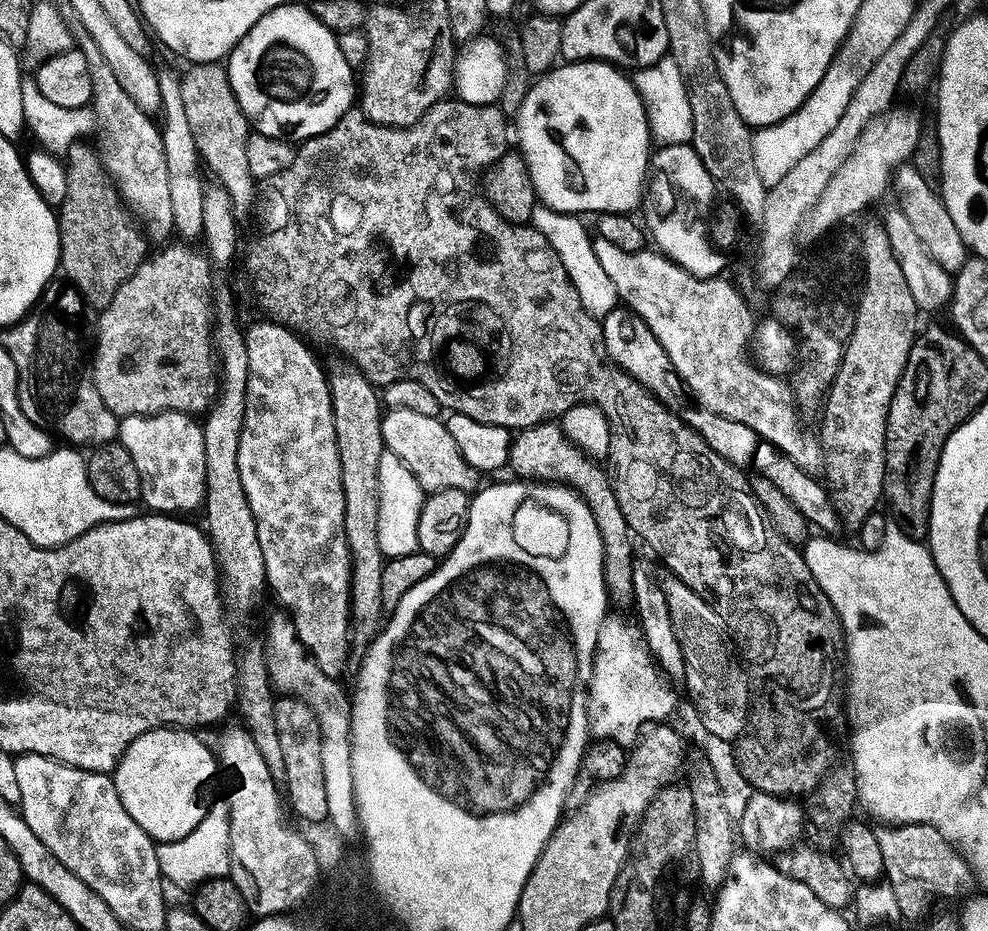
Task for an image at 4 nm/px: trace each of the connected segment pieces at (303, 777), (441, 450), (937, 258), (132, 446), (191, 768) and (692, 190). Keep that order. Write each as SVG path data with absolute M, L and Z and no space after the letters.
M284 696L276 704L278 736L282 754L285 755L287 782L286 794L289 807L302 820L310 824L325 823L329 816L325 766L322 759L321 724L315 709L299 697Z
M393 408L385 415L381 428L385 449L395 454L410 469L425 493L462 490L472 494L481 487L481 477L468 465L466 458L462 458L458 442L454 442L443 419L425 418L424 415L414 414L410 410Z
M911 166L901 167L896 172L895 194L900 199L898 201L900 211L906 214L906 218L910 218L910 226L914 226L914 231L918 234L922 246L926 246L930 258L934 258L934 262L938 262L942 270L953 274L961 272L968 265L970 249L962 238L958 226L954 226L954 218L950 218L950 210L944 205L943 195L930 190L930 186L926 186L926 181L922 179L922 174L918 174L918 170Z
M185 412L126 416L120 421L119 443L130 450L142 482L140 500L152 514L198 513L207 498L206 438L203 427Z
M159 728L147 732L128 747L116 765L114 779L122 806L160 844L174 844L204 821L204 791L218 773L218 760L192 730Z
M679 144L661 147L653 155L650 179L646 185L647 231L663 255L679 268L703 280L715 280L725 275L726 256L712 256L716 248L710 239L710 217L717 203L716 192L718 185L695 148Z

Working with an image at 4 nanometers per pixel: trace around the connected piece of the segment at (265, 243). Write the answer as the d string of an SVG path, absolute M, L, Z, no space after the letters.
M449 98L443 100L440 104L435 104L422 119L409 128L387 128L381 124L374 123L359 111L353 110L349 112L347 116L342 117L338 122L338 126L334 126L326 134L316 136L312 140L303 141L303 143L299 145L293 164L280 173L274 174L273 177L263 181L258 188L258 216L260 212L262 238L261 240L253 242L246 260L246 266L249 274L253 278L252 282L256 288L256 292L260 296L261 302L264 303L265 310L272 315L269 317L271 317L275 323L283 324L285 328L291 328L292 331L297 334L309 332L310 335L317 336L320 340L329 340L338 351L345 352L345 354L348 355L345 357L360 369L360 373L363 374L370 383L377 386L387 386L399 380L422 382L422 386L426 386L426 390L430 390L430 394L434 394L434 398L438 398L441 409L447 410L449 413L457 416L474 418L474 422L478 422L479 424L489 424L490 426L498 426L499 428L509 430L523 430L525 428L537 428L539 424L546 424L555 421L557 418L562 418L571 408L577 408L579 404L595 404L597 408L600 408L602 414L606 414L606 418L610 422L610 430L612 431L612 437L610 438L610 454L607 459L607 463L609 465L612 464L612 468L610 467L612 489L616 491L618 506L622 506L622 514L626 514L628 527L632 529L633 533L635 533L639 539L640 536L644 539L645 546L668 567L667 571L671 573L671 575L678 577L686 586L690 586L690 590L694 590L694 594L698 594L698 598L702 598L715 610L718 614L718 618L722 618L731 643L735 645L736 648L744 644L744 652L739 656L739 659L742 661L743 667L747 671L751 687L758 690L758 695L754 700L754 715L751 717L750 727L735 745L735 748L737 747L736 760L740 763L740 772L744 775L745 782L752 787L752 790L765 792L771 796L807 798L812 795L812 792L818 790L818 786L828 777L829 772L837 767L838 759L836 760L836 755L840 752L840 731L844 728L844 720L846 724L846 641L844 639L844 627L840 621L838 610L830 602L828 595L818 586L814 574L810 574L810 566L806 566L806 558L804 557L803 551L795 544L788 544L781 536L777 536L776 533L772 531L764 513L760 510L759 504L757 504L756 499L752 497L751 491L749 491L749 477L745 475L741 469L736 468L730 462L726 462L726 458L722 458L722 454L712 452L708 443L704 441L691 426L678 419L661 400L657 400L656 397L652 395L650 390L646 390L633 376L623 372L608 356L608 347L604 341L604 325L599 319L595 320L592 316L597 316L597 318L608 316L621 303L621 299L618 290L614 286L614 282L610 282L610 277L606 274L606 270L602 270L602 262L598 262L598 254L592 245L593 237L590 235L590 232L588 236L587 230L584 229L584 224L580 221L583 219L576 214L555 212L553 208L540 206L537 207L536 213L532 215L531 226L527 224L511 224L510 222L506 222L506 218L502 218L502 214L498 214L498 210L494 210L488 205L488 200L484 197L482 191L482 177L489 168L493 168L493 166L510 151L510 144L508 144L508 125L510 125L509 118L504 116L502 109L498 106L490 104L486 106L474 106L473 104L467 104L466 101L459 98Z

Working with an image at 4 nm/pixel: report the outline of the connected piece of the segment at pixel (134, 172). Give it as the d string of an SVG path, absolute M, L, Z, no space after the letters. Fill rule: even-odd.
M81 35L78 48L89 63L93 78L94 109L99 118L98 151L100 160L104 163L104 169L116 181L120 197L132 209L132 215L142 225L145 233L153 241L171 241L176 228L173 203L170 200L170 171L161 125L157 121L155 124L152 121L155 119L138 107L134 98L126 94L126 90L122 90L118 78L114 78L114 70L106 66L106 58L102 58L102 50L98 50L98 46L90 37Z

